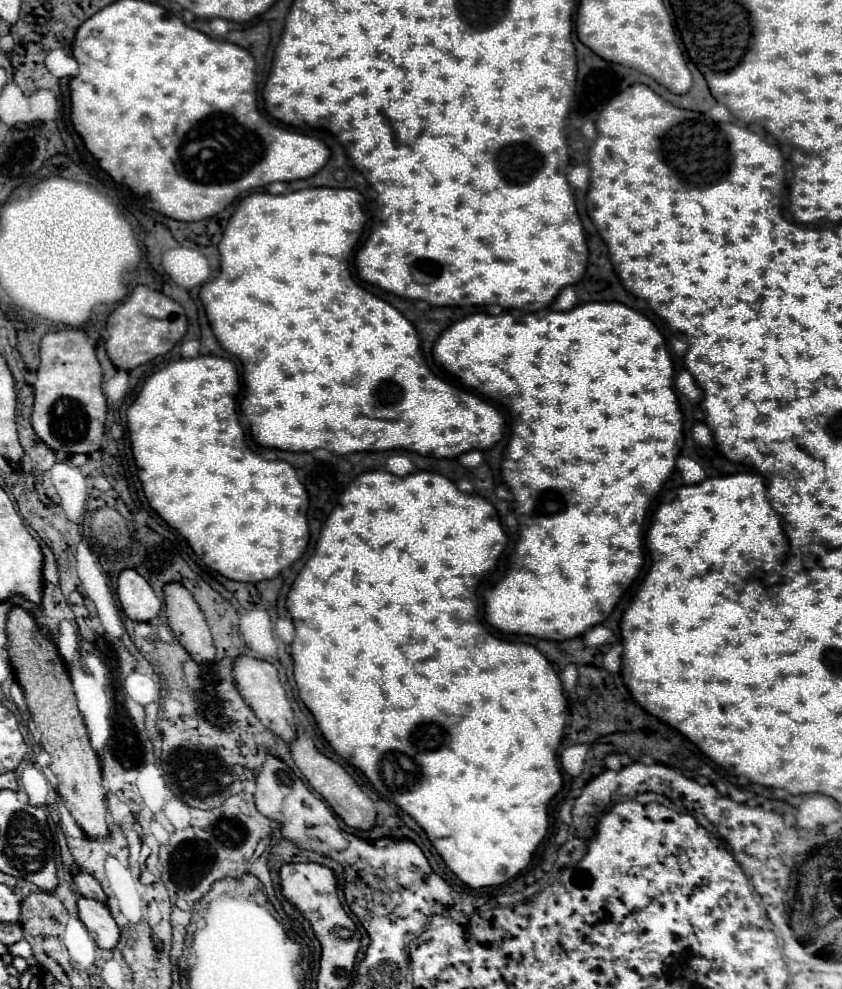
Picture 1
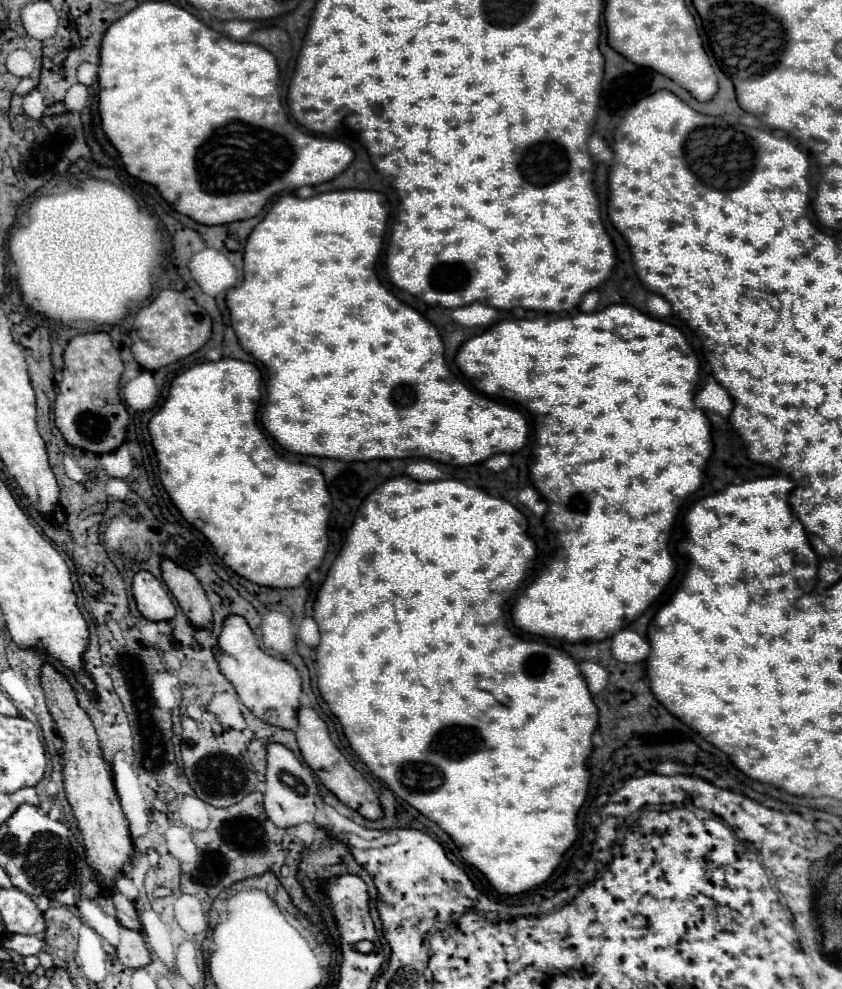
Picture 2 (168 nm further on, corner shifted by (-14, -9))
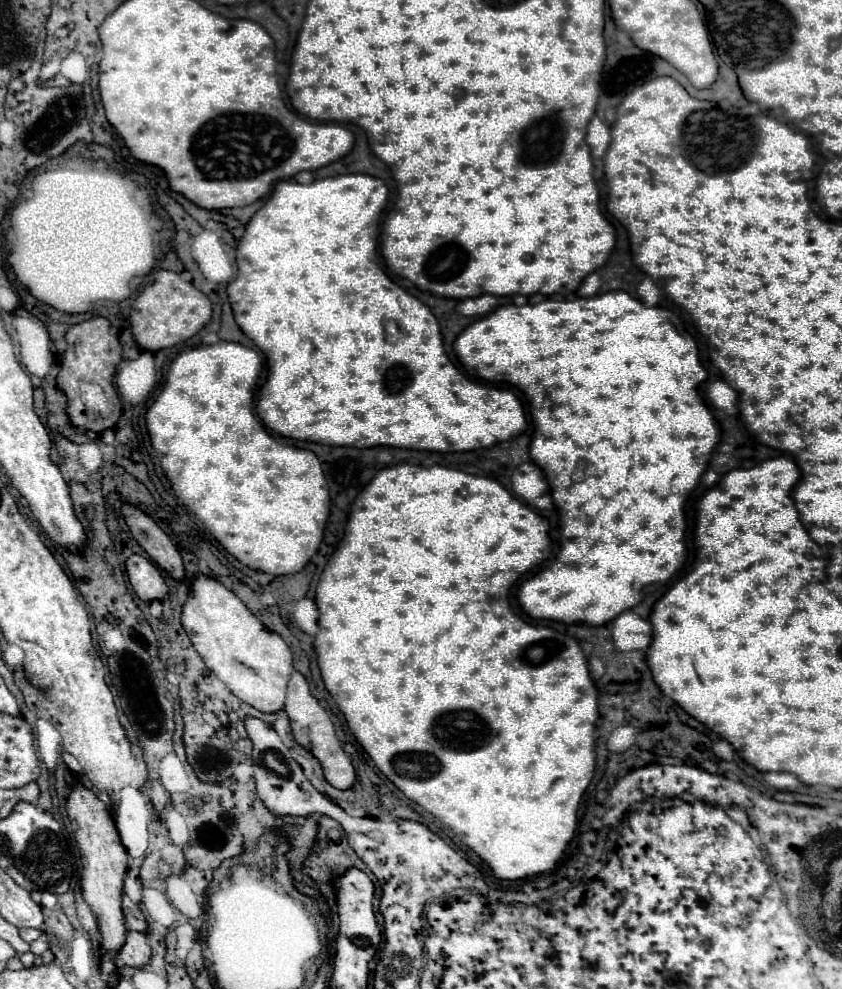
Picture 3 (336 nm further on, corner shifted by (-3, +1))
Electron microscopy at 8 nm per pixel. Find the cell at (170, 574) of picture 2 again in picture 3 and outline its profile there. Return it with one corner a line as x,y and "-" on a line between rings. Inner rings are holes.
123,505
121,511
123,511
123,517
125,517
135,541
145,549
149,559
159,569
163,569
169,577
183,581
185,569
183,569
181,555
179,555
177,547
171,543
171,539
159,529
159,525
151,517
147,517
145,513
141,513
139,509
135,509
131,505

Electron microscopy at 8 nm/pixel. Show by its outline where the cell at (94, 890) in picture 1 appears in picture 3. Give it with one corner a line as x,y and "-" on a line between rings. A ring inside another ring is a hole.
123,895
123,915
125,915
129,931
141,931
141,933
145,933
147,923
145,923
145,917
141,913
141,907
137,903
133,903
127,895

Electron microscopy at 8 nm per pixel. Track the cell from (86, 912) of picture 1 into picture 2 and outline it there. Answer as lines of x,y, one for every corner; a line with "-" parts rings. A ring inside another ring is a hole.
122,929
122,939
120,939
120,945
116,947
116,953
120,963
130,969
140,969
150,963
150,953
146,949
144,937
140,931

